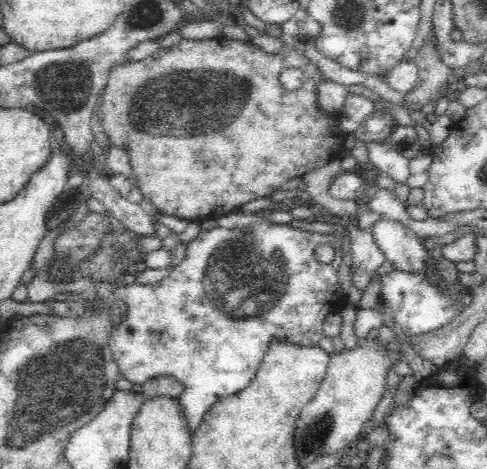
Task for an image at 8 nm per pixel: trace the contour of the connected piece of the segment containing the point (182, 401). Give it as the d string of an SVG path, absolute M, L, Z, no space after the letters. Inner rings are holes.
M270 221L250 225L248 228L235 228L234 230L226 229L222 224L212 230L200 231L193 240L188 242L185 258L174 267L172 272L168 272L166 278L158 282L158 284L150 284L142 286L142 284L132 284L122 286L120 284L112 289L112 299L119 299L128 305L128 314L124 321L114 328L111 336L108 338L108 347L113 355L113 361L119 367L119 373L124 375L123 378L129 380L133 384L141 384L150 380L152 376L170 375L176 378L184 387L182 394L178 396L178 405L184 411L184 417L187 418L188 431L194 434L202 424L203 416L206 411L222 396L236 394L240 389L246 388L250 381L256 376L262 364L262 360L269 350L274 340L282 340L292 344L300 344L307 346L310 344L318 344L318 341L324 337L323 325L324 320L329 313L340 313L342 308L349 306L349 300L346 294L341 292L338 285L338 267L342 260L342 239L338 233L319 234L312 231L304 231L292 228L287 224L276 224ZM328 243L334 249L334 258L328 263L322 263L314 257L314 251L322 244Z

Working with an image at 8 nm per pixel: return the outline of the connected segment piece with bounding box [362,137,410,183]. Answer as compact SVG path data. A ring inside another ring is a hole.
M365 137L362 143L366 145L368 163L373 165L379 172L386 172L395 182L406 183L410 168L408 159L394 150L386 141L374 141Z

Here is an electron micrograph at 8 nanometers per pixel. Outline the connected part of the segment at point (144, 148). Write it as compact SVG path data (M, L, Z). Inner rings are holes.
M223 35L204 40L188 40L182 38L170 47L162 47L158 52L144 60L124 60L118 63L109 74L107 86L102 94L102 102L96 112L99 119L97 129L102 130L112 147L122 147L128 153L128 161L136 178L136 184L141 190L143 200L152 203L159 212L168 216L178 216L190 222L201 223L205 220L222 220L229 212L239 210L251 200L271 196L279 187L290 178L301 177L304 173L324 166L332 159L338 158L342 151L347 132L340 129L335 115L322 115L316 108L316 86L324 80L324 73L316 67L316 63L306 59L302 51L285 46L279 54L267 54L257 49L252 43L242 43L228 40ZM284 68L300 68L308 80L296 92L288 92L280 86L278 76ZM190 154L208 154L210 158L188 158Z

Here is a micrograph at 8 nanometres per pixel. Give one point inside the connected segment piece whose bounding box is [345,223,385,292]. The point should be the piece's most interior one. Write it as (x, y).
(367, 257)

